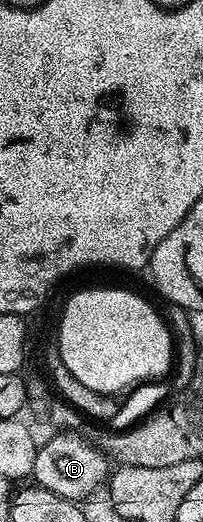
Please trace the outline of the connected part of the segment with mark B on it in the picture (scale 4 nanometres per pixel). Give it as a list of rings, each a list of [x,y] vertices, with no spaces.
[[[56,433],[36,449],[31,478],[35,486],[44,487],[63,499],[84,501],[95,496],[110,475],[110,460],[99,446],[87,443],[80,433]]]

